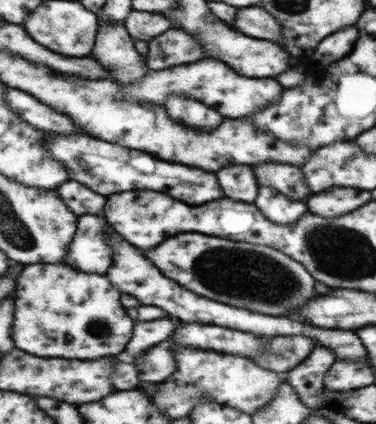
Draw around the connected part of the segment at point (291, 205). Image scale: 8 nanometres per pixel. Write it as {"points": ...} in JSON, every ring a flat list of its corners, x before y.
{"points":[[259,187,259,193,253,202,263,216,274,224,292,224,299,222,304,212,309,212,306,201,290,199,285,194,270,187]]}

